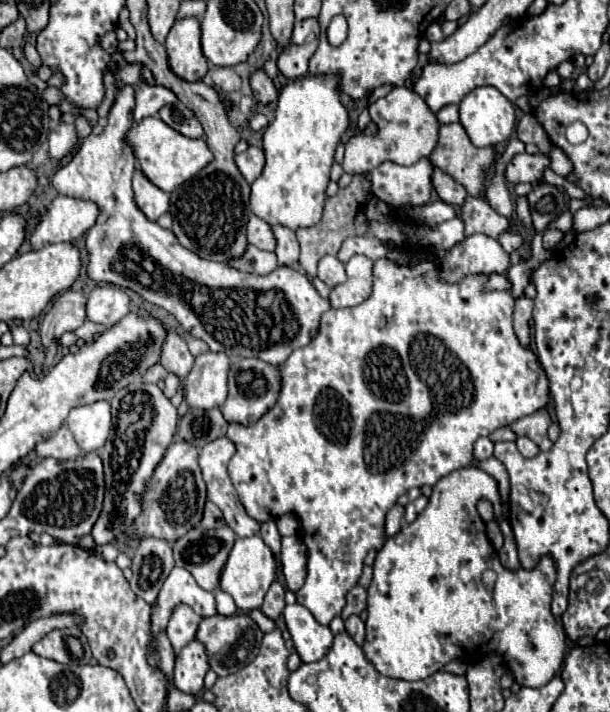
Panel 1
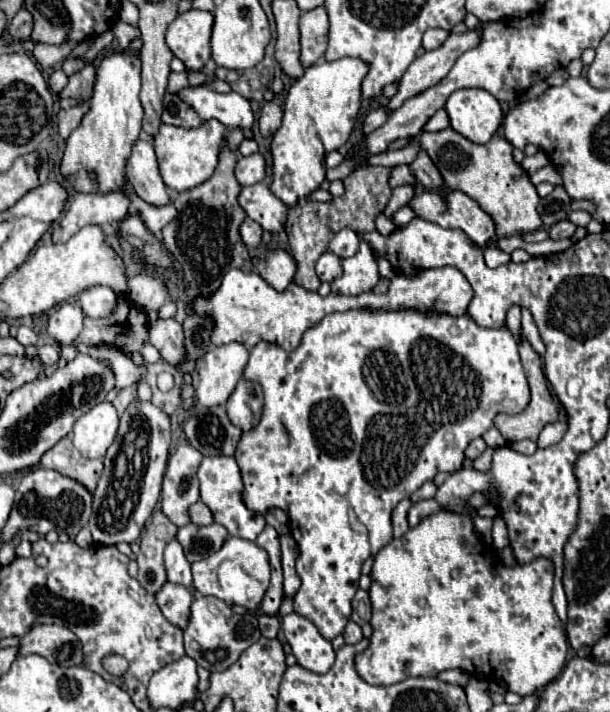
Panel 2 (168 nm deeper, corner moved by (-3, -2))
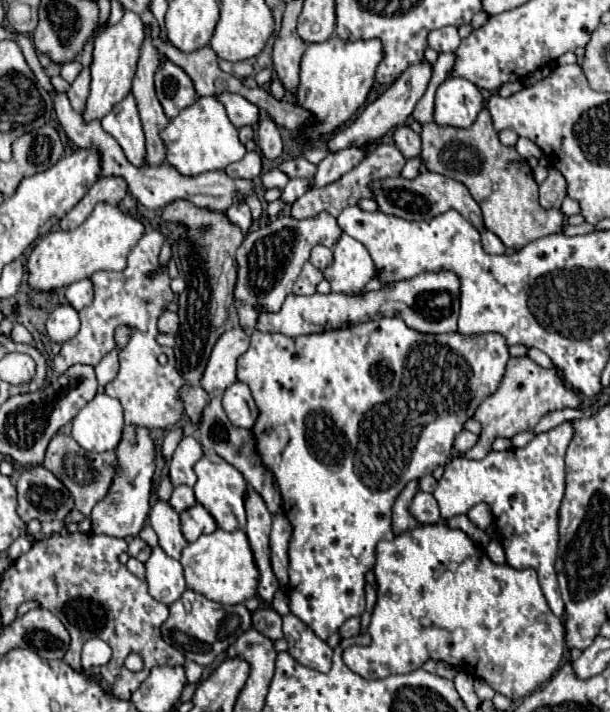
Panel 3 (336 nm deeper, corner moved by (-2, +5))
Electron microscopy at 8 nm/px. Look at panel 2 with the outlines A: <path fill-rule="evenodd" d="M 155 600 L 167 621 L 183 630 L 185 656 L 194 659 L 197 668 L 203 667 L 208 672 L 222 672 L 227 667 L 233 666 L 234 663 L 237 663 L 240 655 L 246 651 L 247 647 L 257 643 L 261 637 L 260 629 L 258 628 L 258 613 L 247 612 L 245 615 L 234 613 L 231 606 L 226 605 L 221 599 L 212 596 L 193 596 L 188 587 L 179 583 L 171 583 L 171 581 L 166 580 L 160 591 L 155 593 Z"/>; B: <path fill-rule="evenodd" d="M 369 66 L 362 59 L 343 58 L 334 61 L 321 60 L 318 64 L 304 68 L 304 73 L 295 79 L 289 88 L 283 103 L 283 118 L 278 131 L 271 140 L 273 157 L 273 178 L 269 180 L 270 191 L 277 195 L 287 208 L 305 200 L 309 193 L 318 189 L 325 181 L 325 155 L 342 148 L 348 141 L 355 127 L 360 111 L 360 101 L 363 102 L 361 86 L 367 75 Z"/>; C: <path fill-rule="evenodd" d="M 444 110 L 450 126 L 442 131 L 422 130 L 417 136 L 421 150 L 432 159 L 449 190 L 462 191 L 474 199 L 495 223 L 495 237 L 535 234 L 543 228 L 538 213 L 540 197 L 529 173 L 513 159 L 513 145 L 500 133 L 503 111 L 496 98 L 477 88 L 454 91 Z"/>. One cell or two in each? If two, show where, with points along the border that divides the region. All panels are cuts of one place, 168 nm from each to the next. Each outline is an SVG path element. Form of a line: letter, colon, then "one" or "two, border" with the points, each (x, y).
A: two, border (195, 596), (189, 606), (189, 618), (183, 629)
B: one
C: two, border (448, 126), (451, 126), (472, 142), (479, 143), (486, 142), (495, 133), (499, 133)

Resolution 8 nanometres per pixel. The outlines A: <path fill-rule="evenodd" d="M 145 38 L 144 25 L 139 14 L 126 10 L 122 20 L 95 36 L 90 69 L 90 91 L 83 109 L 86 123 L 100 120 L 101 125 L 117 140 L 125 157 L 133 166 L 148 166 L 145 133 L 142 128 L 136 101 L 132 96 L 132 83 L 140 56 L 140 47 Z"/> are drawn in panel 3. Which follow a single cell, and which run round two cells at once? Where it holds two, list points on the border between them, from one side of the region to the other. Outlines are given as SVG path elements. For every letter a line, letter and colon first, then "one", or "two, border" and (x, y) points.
A: two, border (131, 93), (119, 101), (100, 120)

